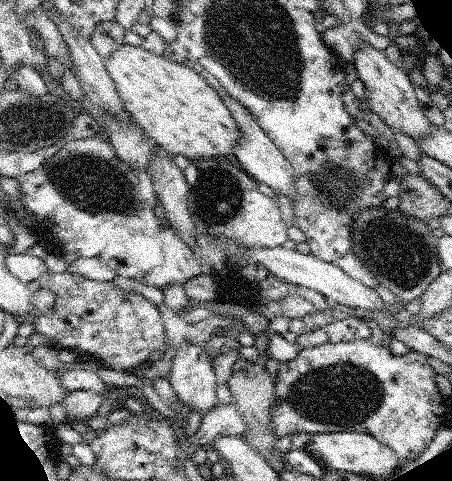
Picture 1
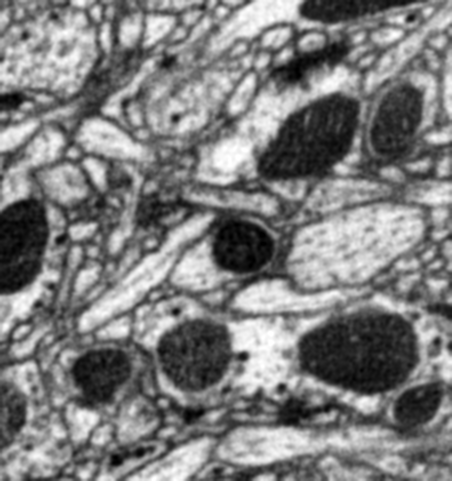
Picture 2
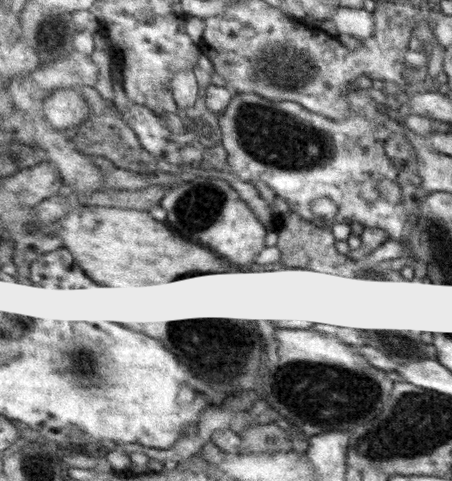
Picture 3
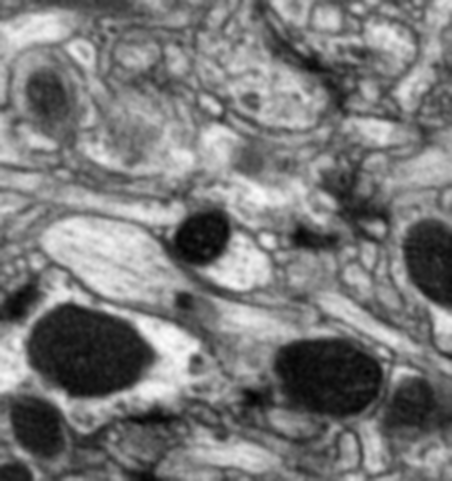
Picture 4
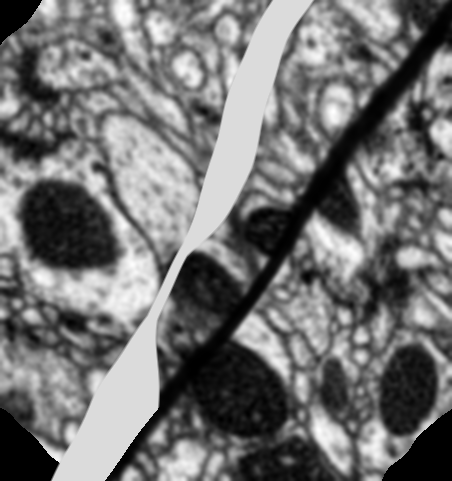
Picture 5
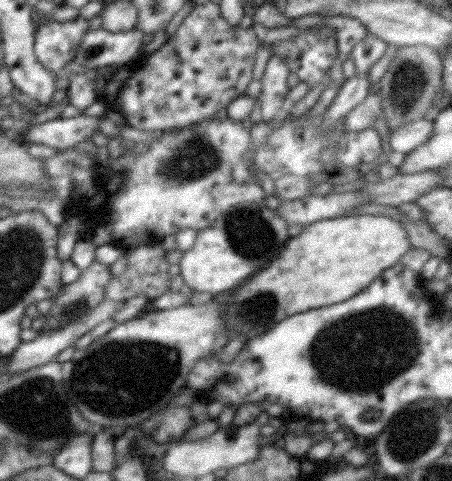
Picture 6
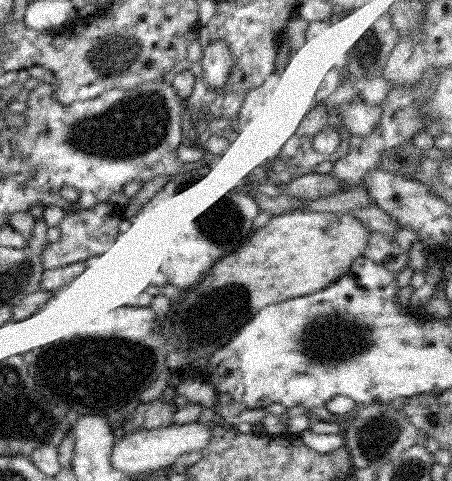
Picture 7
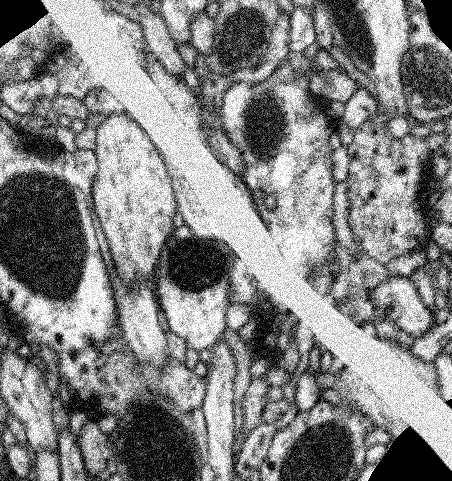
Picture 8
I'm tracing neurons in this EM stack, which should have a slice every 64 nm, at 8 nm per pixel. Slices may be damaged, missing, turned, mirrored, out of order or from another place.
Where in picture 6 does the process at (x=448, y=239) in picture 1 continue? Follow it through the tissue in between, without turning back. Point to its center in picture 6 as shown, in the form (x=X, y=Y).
(x=75, y=459)

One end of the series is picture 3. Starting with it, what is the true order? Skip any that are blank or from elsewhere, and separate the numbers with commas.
3, 7, 5, 6, 4, 8, 1, 2

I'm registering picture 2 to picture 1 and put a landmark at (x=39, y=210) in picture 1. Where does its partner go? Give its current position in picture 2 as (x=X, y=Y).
(x=317, y=80)

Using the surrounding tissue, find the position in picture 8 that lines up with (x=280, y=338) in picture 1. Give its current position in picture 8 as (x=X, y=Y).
(x=295, y=386)

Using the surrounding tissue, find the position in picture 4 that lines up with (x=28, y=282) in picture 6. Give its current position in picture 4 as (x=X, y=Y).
(x=423, y=282)

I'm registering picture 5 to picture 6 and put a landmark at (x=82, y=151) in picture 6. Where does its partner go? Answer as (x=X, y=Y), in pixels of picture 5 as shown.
(x=410, y=238)

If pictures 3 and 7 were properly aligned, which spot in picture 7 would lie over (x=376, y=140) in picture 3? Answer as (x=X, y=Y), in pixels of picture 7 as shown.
(x=17, y=127)

